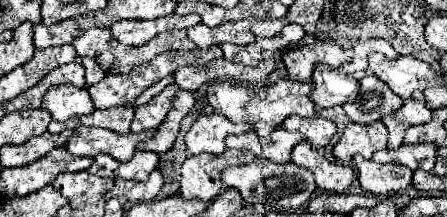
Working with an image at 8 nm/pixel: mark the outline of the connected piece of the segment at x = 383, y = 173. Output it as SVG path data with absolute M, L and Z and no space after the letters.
M361 155L353 157L357 169L359 169L359 183L365 193L369 195L389 195L405 189L413 177L413 171L409 171L403 165L381 165L373 159L365 159Z

